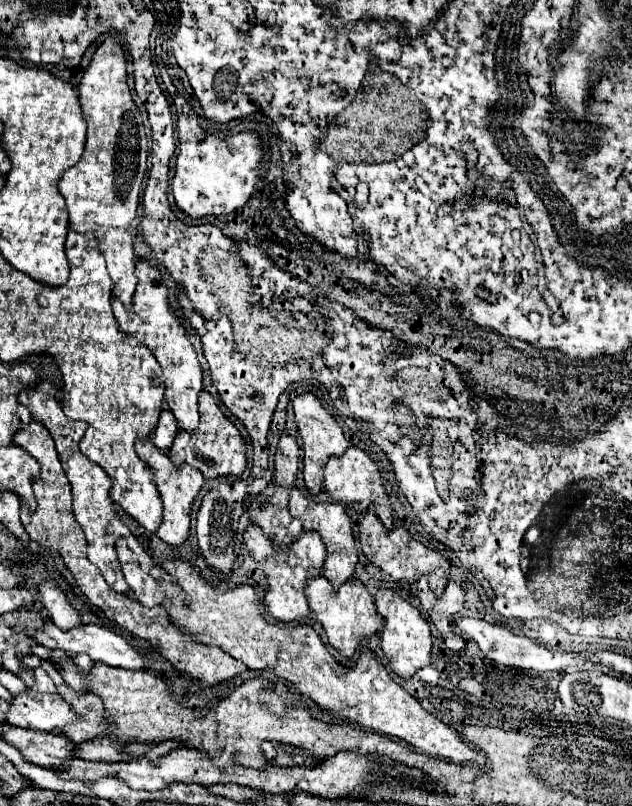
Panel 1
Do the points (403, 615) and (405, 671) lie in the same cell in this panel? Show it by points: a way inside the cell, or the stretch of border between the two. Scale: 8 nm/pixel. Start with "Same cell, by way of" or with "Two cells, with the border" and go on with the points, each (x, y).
Same cell, by way of (405, 641), (402, 661)

